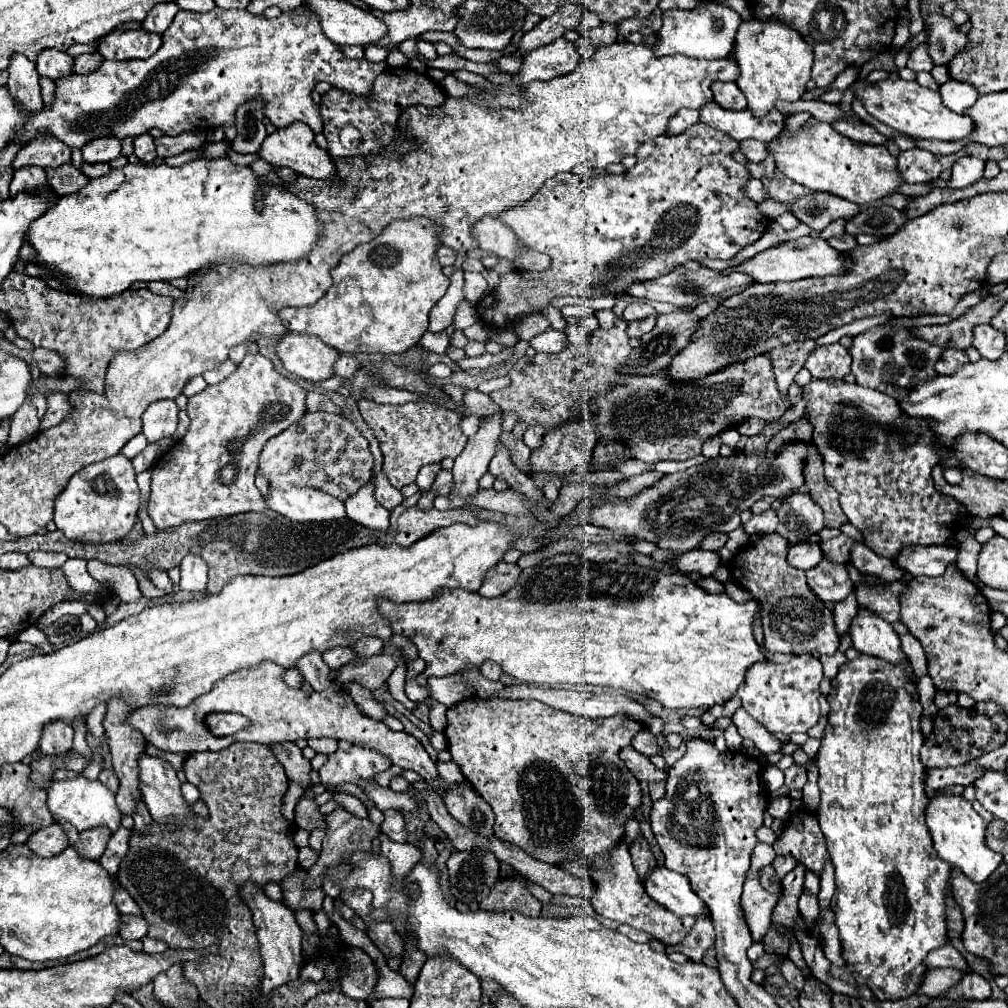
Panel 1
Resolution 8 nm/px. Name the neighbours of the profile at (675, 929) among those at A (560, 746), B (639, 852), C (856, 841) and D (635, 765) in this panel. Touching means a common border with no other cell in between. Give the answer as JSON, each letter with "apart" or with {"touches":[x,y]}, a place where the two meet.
{"A":{"touches":[589,862]},"B":{"touches":[633,865]},"C":"apart","D":"apart"}

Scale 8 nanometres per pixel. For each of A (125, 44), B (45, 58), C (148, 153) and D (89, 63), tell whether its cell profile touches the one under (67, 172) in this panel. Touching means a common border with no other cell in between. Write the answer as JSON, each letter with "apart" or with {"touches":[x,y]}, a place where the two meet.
{"A":"apart","B":"apart","C":"apart","D":"apart"}

